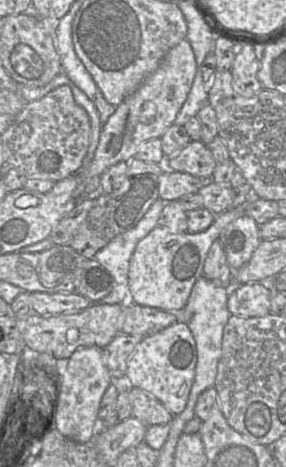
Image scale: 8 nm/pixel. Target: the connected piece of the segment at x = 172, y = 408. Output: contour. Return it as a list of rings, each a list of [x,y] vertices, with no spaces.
[[[177,321],[158,333],[145,336],[127,360],[125,379],[130,387],[153,395],[173,415],[186,407],[195,377],[197,350],[188,326]]]

